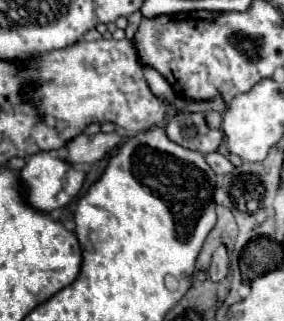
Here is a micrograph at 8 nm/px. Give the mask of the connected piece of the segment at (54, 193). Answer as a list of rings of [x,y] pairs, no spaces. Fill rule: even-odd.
[[[35,153],[33,157],[27,159],[27,165],[21,171],[21,181],[27,185],[27,201],[31,207],[51,213],[53,209],[65,207],[69,201],[73,201],[79,195],[85,183],[85,171],[77,171],[71,163],[67,163],[67,173],[65,173],[65,163],[67,161],[51,153]]]

